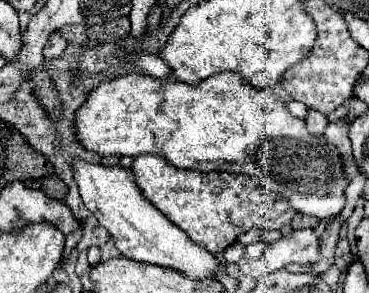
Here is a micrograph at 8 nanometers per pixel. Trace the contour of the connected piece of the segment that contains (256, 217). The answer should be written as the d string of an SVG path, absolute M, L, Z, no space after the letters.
M139 155L133 161L137 185L143 195L177 227L181 227L195 243L203 245L213 255L223 253L237 241L241 233L251 227L279 229L287 225L297 213L289 201L279 199L263 189L257 179L231 173L201 173L179 169L159 155Z

